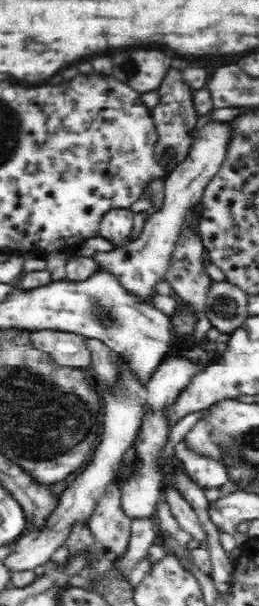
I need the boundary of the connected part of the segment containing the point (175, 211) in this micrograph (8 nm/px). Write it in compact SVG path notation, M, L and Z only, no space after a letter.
M208 122L194 137L184 161L176 163L172 171L164 177L162 206L145 221L140 237L122 249L114 249L108 253L96 253L92 256L98 262L100 269L112 273L115 279L118 279L119 285L122 285L127 294L132 294L138 300L152 304L152 297L156 294L156 285L166 279L169 261L188 215L192 213L194 207L199 205L208 181L218 173L218 168L224 163L228 139L230 139L230 134L228 134L228 126L225 122Z

